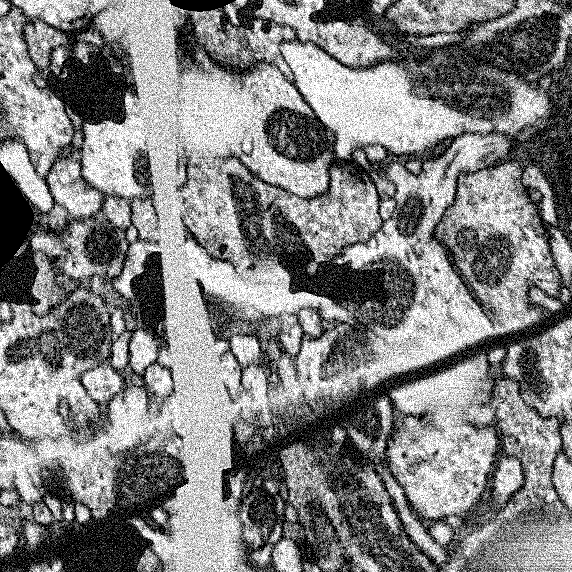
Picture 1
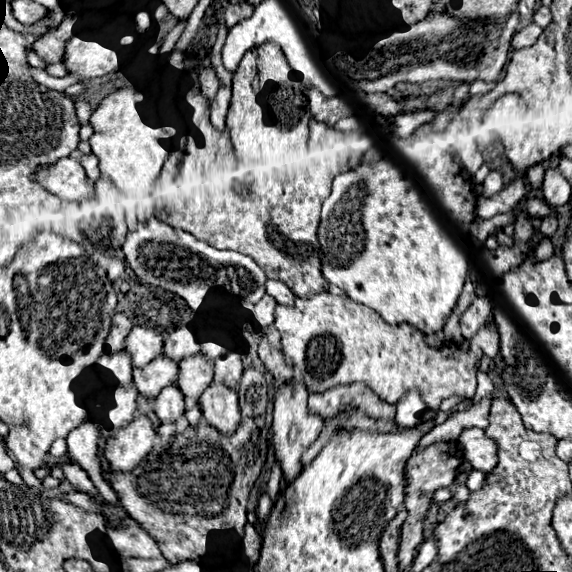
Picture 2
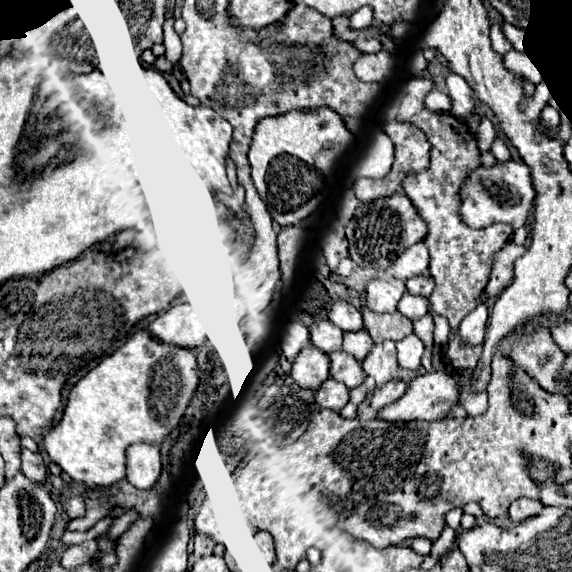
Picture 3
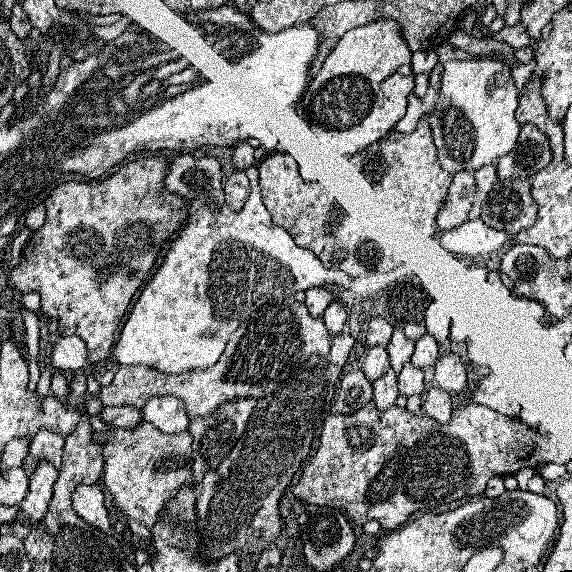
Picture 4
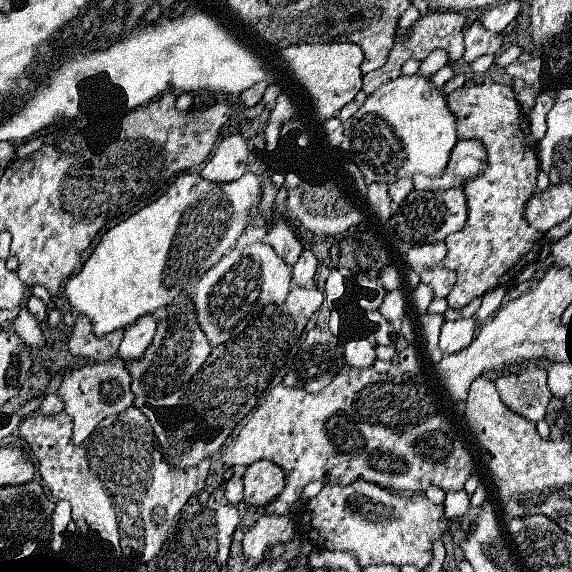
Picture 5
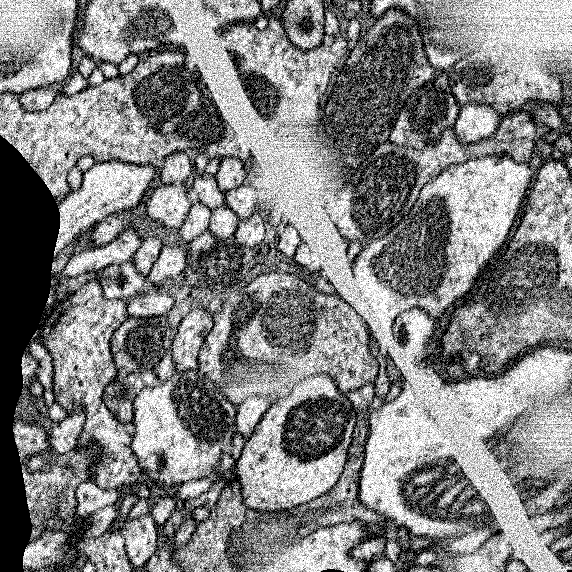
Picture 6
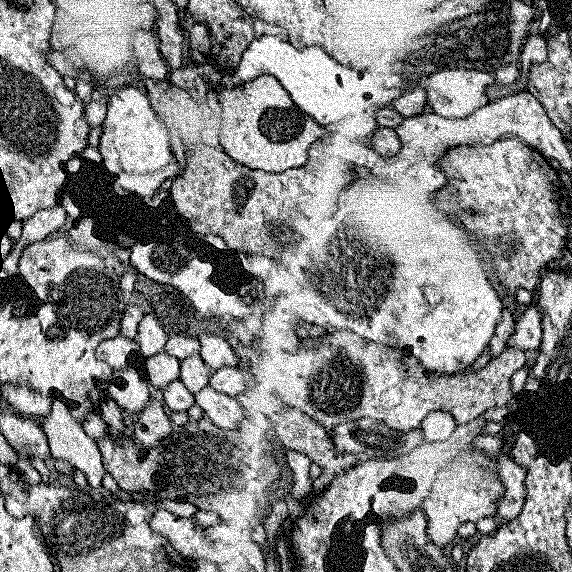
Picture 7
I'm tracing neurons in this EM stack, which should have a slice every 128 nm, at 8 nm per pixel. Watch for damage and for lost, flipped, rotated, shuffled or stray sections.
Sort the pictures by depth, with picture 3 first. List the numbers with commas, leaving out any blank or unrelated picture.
3, 5, 6, 4, 1, 7, 2

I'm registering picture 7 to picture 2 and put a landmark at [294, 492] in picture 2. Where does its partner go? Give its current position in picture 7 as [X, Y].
[310, 484]

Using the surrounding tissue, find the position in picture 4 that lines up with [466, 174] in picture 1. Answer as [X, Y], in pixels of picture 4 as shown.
[130, 168]

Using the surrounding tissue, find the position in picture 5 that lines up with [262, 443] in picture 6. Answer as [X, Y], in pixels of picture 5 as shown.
[331, 105]

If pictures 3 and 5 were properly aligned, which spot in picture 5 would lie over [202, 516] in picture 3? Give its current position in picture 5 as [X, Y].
[232, 435]

